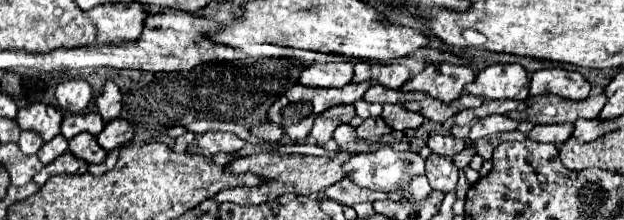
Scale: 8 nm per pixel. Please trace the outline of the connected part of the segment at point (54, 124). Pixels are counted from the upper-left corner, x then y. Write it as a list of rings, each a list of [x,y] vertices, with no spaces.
[[[36,100],[28,108],[20,108],[18,110],[16,122],[18,122],[20,130],[34,130],[48,142],[56,134],[60,134],[62,114],[52,104],[44,104],[44,102]]]

